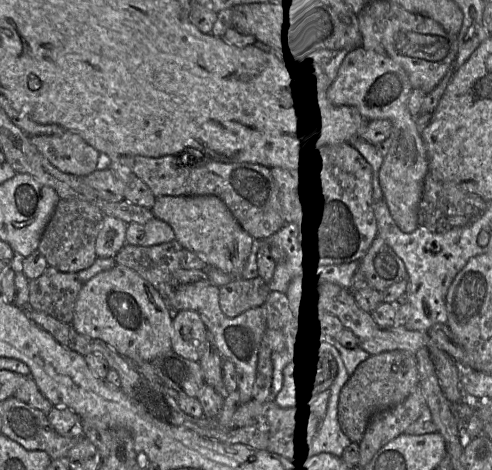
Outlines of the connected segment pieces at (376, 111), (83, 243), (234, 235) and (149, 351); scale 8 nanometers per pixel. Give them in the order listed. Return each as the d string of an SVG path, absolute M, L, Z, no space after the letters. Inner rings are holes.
M359 47L345 56L324 95L324 108L334 110L343 106L353 107L364 120L364 125L372 120L390 121L392 131L387 139L390 140L390 147L379 171L379 183L389 212L404 233L419 227L418 209L428 173L426 147L415 118L411 117L407 109L411 91L408 76L401 67L385 56Z
M76 198L60 199L43 231L38 252L45 257L49 266L61 272L78 273L89 268L97 259L95 241L102 228L104 217L104 213L90 202Z
M160 196L151 209L154 216L171 226L176 240L208 266L235 277L241 276L253 243L226 204L217 196Z
M117 265L83 283L71 326L79 334L105 342L130 360L151 361L172 349L173 313L147 280L134 270Z

